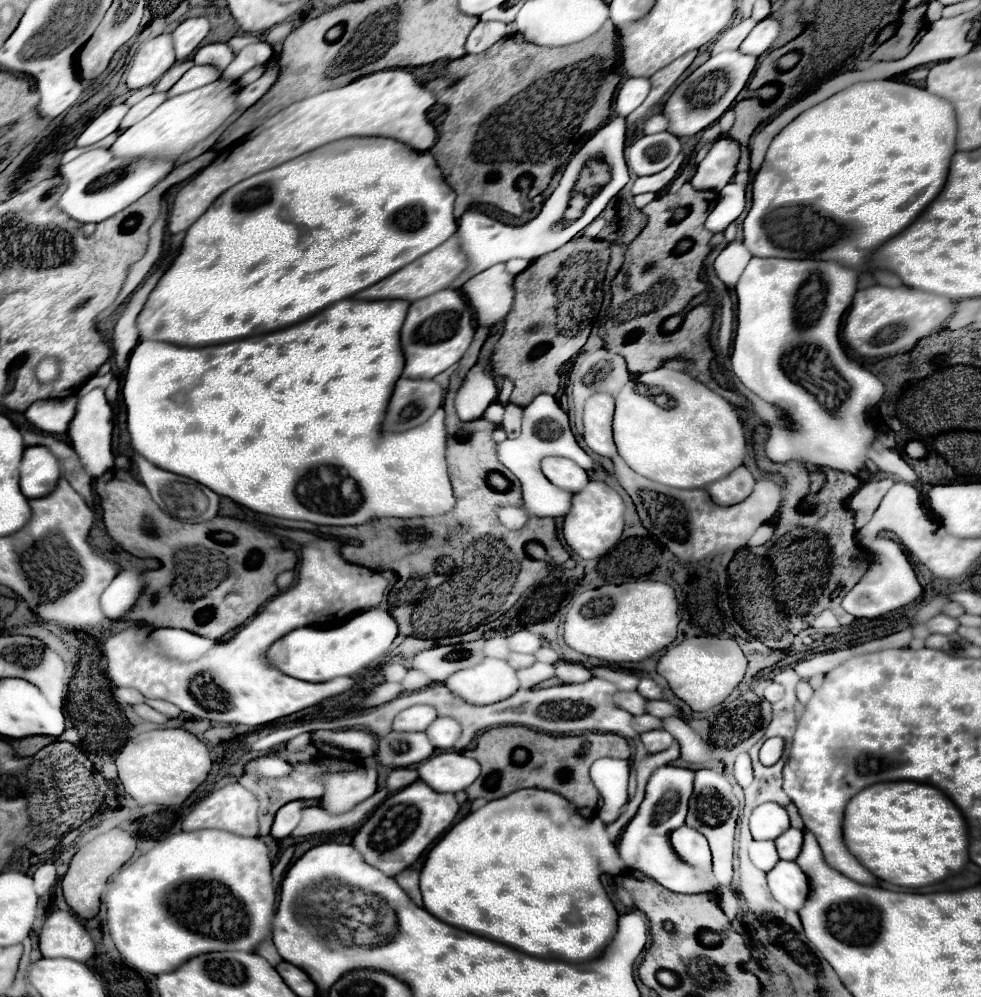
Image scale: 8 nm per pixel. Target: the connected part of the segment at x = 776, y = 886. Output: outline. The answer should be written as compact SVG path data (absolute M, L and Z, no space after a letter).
M780 860L768 872L768 886L772 896L788 910L800 910L808 896L808 878L796 862Z

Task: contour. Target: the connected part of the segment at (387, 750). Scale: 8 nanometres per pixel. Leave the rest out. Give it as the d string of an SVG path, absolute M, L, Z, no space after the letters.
M390 732L380 738L378 762L388 768L406 768L424 762L434 752L426 732Z

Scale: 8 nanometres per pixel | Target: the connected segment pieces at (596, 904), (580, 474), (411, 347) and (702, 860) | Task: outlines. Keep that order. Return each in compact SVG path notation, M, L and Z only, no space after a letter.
M528 788L492 800L452 826L428 852L420 874L420 892L424 908L450 926L508 944L532 956L552 952L572 962L588 962L598 958L616 934L618 914L600 884L600 868L604 866L624 866L624 862L610 842L602 820L582 818L560 794Z
M554 456L544 458L542 460L542 474L554 486L558 486L562 490L568 490L572 494L584 490L586 484L588 484L586 472L568 458L554 458Z
M442 290L410 304L400 330L400 342L406 358L404 378L434 378L456 364L468 350L474 336L472 312L460 290Z
M680 826L678 830L672 832L670 840L672 840L676 854L684 862L688 862L688 864L692 864L694 868L700 868L700 870L708 870L712 866L708 842L704 840L704 836L700 836L700 832L696 832L688 826Z

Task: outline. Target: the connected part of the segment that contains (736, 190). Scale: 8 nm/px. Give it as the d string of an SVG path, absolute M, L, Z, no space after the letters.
M728 184L722 188L718 204L706 220L708 230L724 230L746 206L746 184Z

